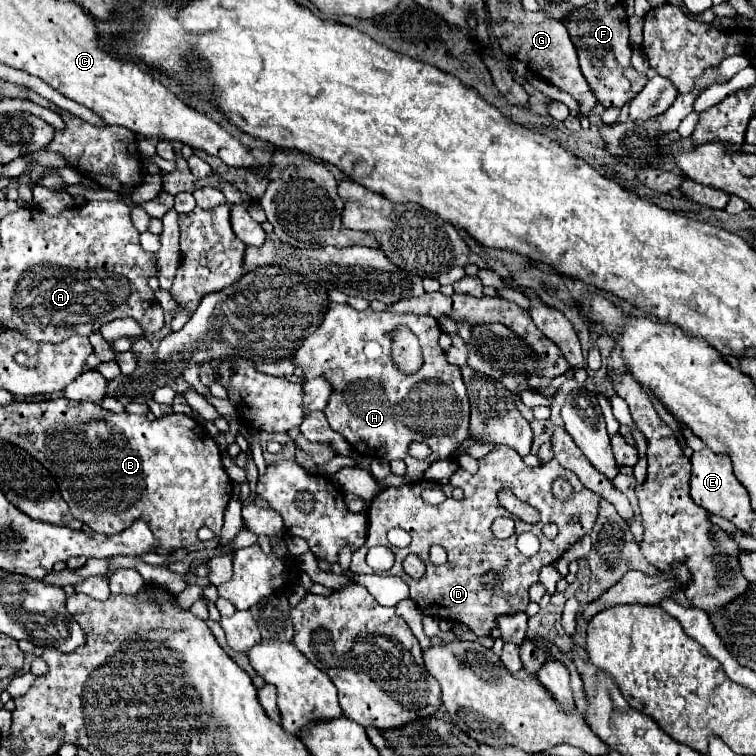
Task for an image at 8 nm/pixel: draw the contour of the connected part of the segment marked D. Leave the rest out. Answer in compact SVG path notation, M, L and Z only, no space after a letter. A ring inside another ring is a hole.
M506 446L494 448L490 454L480 458L480 470L470 474L458 468L448 484L418 480L412 484L402 484L398 488L382 488L370 502L368 510L368 540L360 548L366 552L372 546L386 546L394 552L394 566L386 574L402 574L402 560L408 554L416 554L426 564L426 574L422 578L410 578L410 598L418 604L422 614L456 620L466 624L476 636L488 636L492 628L496 628L496 618L508 612L526 612L530 602L528 588L538 582L538 572L546 564L554 564L574 542L578 542L584 534L588 534L598 516L600 496L588 490L572 470L562 468L554 458L536 468L528 468L522 458ZM556 478L566 478L572 484L572 496L568 500L560 500L552 494L552 484ZM460 486L464 490L462 500L452 498L452 488ZM424 488L440 488L446 494L446 500L438 506L426 504L420 498ZM500 488L510 488L522 502L534 504L534 510L540 514L538 524L526 524L518 516L504 510L496 494ZM498 516L510 516L516 522L516 532L508 540L498 540L492 532L492 522ZM544 524L556 524L558 536L548 540L542 534ZM390 528L402 528L412 536L412 544L406 548L396 548L386 540L386 532ZM522 532L534 532L540 538L540 550L534 556L524 556L516 548L516 538ZM432 544L440 544L448 552L448 562L442 566L434 566L428 558L428 550ZM488 570L494 570L502 576L502 582L496 586L480 586L480 576Z

